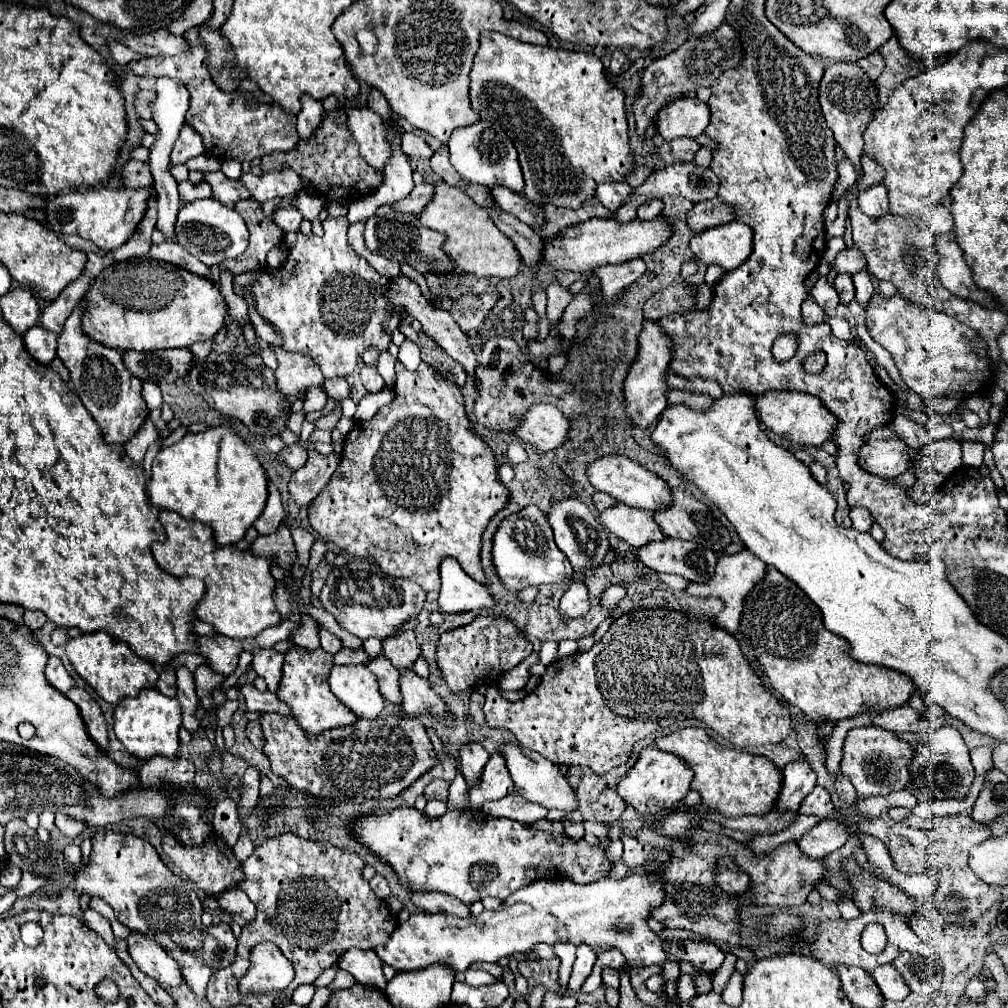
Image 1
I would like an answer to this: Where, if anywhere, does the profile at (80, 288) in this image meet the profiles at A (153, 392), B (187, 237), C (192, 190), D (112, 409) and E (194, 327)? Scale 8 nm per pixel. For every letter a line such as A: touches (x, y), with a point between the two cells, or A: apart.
A: apart
B: apart
C: apart
D: touches (68, 317)
E: touches (88, 289)

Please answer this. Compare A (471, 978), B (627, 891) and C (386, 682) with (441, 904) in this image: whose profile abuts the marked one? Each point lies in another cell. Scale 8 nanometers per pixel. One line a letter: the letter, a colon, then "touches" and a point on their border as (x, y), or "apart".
A: apart
B: touches (443, 913)
C: apart

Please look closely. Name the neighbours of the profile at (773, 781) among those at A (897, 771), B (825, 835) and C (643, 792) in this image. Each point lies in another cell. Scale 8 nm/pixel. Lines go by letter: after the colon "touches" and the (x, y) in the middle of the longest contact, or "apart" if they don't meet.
A: apart
B: apart
C: touches (681, 759)

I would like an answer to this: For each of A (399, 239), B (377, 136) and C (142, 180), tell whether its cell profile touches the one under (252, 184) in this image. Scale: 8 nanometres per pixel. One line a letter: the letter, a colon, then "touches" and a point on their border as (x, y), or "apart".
A: apart
B: apart
C: apart

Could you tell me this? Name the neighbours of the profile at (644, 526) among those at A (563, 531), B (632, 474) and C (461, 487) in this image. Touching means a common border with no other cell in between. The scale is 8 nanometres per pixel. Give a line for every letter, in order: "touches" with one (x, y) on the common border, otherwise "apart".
A: touches (601, 522)
B: touches (635, 506)
C: apart

